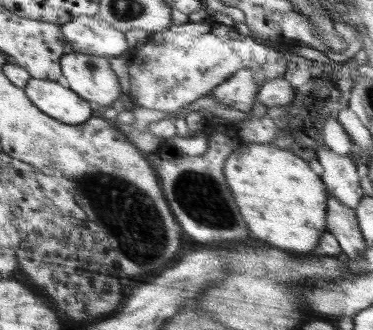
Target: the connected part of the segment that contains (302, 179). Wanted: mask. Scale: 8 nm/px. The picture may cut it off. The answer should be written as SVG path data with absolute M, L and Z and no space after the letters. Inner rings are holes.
M243 143L229 156L229 164L225 164L225 176L229 176L229 188L233 188L233 196L237 196L237 206L241 208L241 216L249 220L249 230L253 236L265 240L271 246L281 250L291 250L297 254L309 254L316 249L325 228L325 212L327 212L328 193L321 178L307 166L308 162L291 154L291 150L279 148L269 143Z

